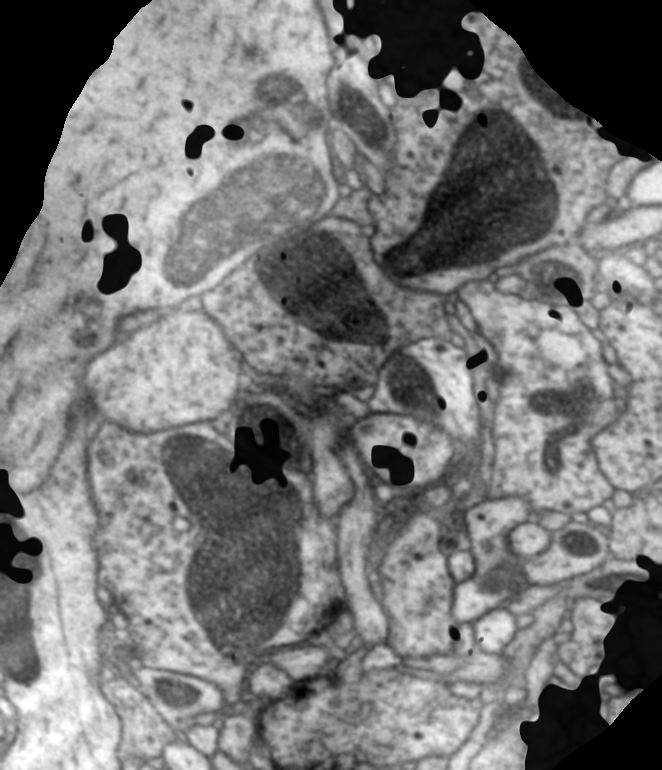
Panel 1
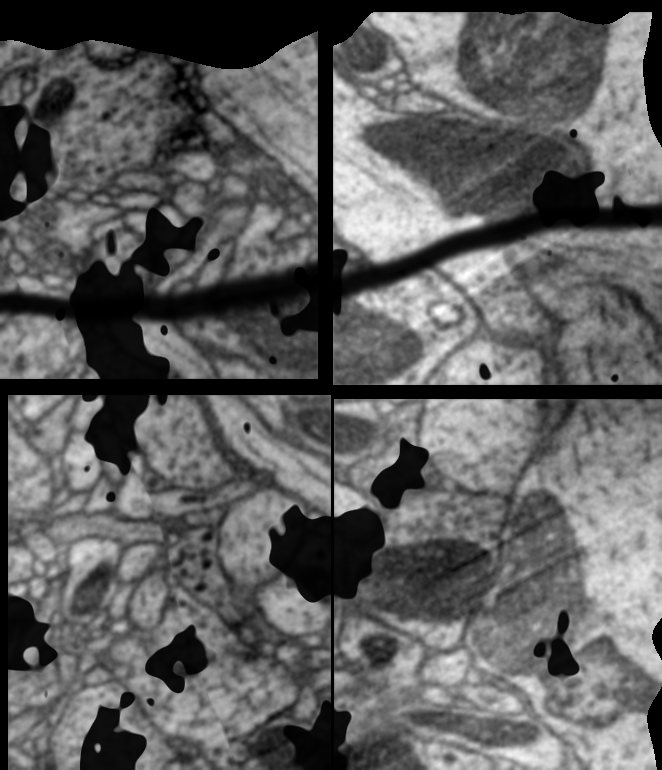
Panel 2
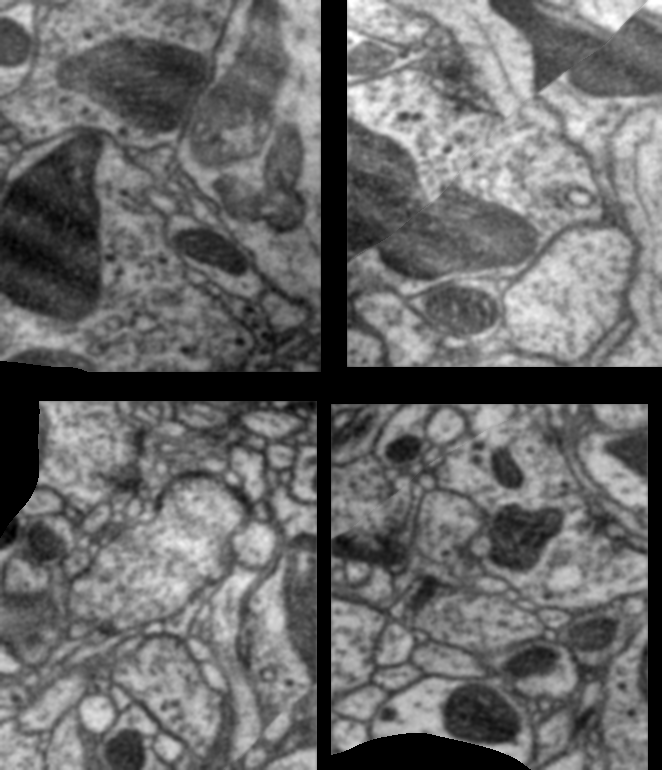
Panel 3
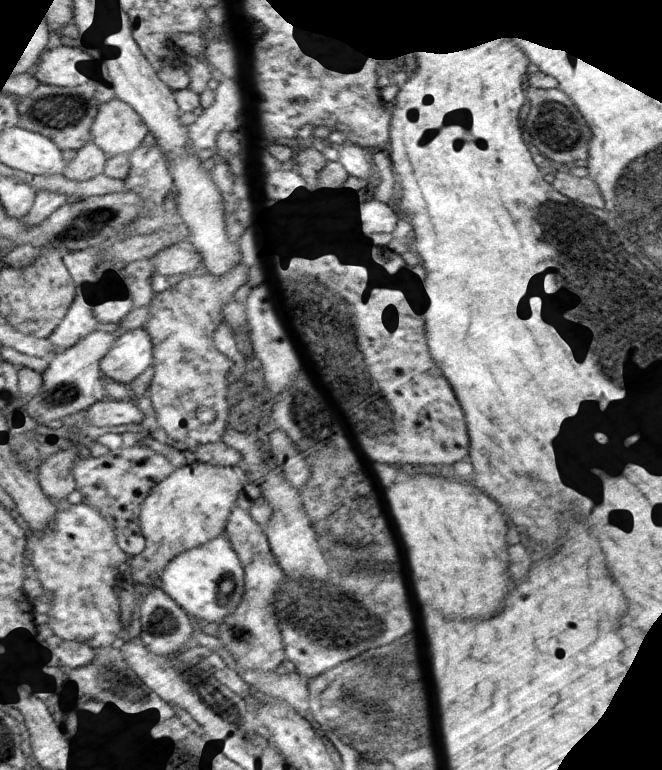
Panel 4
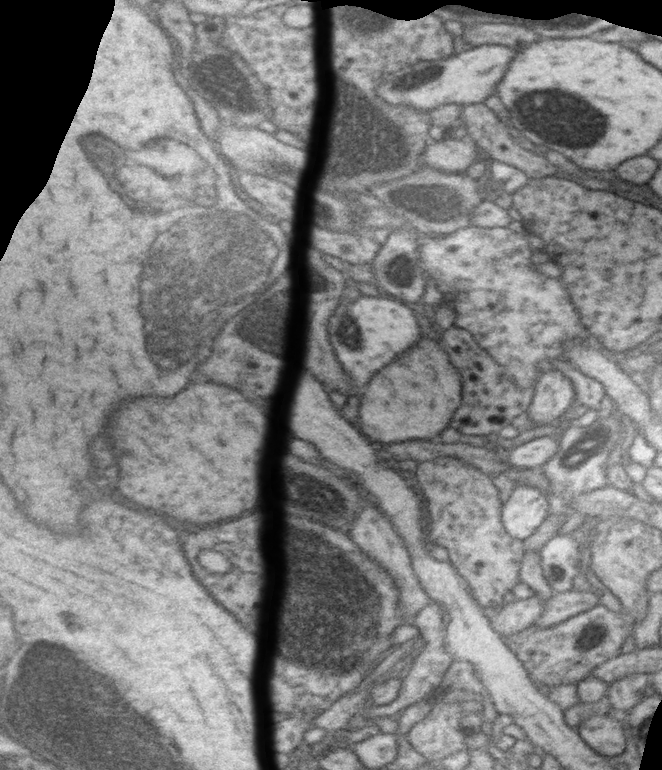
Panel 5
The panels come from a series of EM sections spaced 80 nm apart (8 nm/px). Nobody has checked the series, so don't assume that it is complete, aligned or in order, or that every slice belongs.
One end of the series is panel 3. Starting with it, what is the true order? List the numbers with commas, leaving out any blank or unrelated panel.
3, 1, 2, 5, 4

